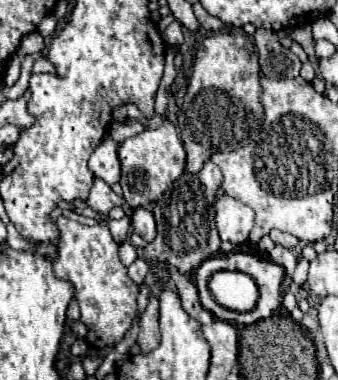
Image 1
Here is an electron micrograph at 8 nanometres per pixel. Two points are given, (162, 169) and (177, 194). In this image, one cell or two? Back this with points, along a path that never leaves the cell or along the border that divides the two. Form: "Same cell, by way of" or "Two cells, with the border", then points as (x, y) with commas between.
Two cells, with the border (150, 207), (157, 201), (157, 198), (161, 197), (161, 194), (165, 193), (165, 190), (168, 190), (183, 175), (185, 170)

